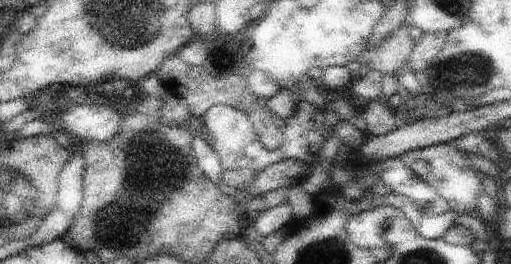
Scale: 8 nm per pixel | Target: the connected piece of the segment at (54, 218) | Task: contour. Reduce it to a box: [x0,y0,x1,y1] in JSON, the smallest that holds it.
[29,146,86,246]

